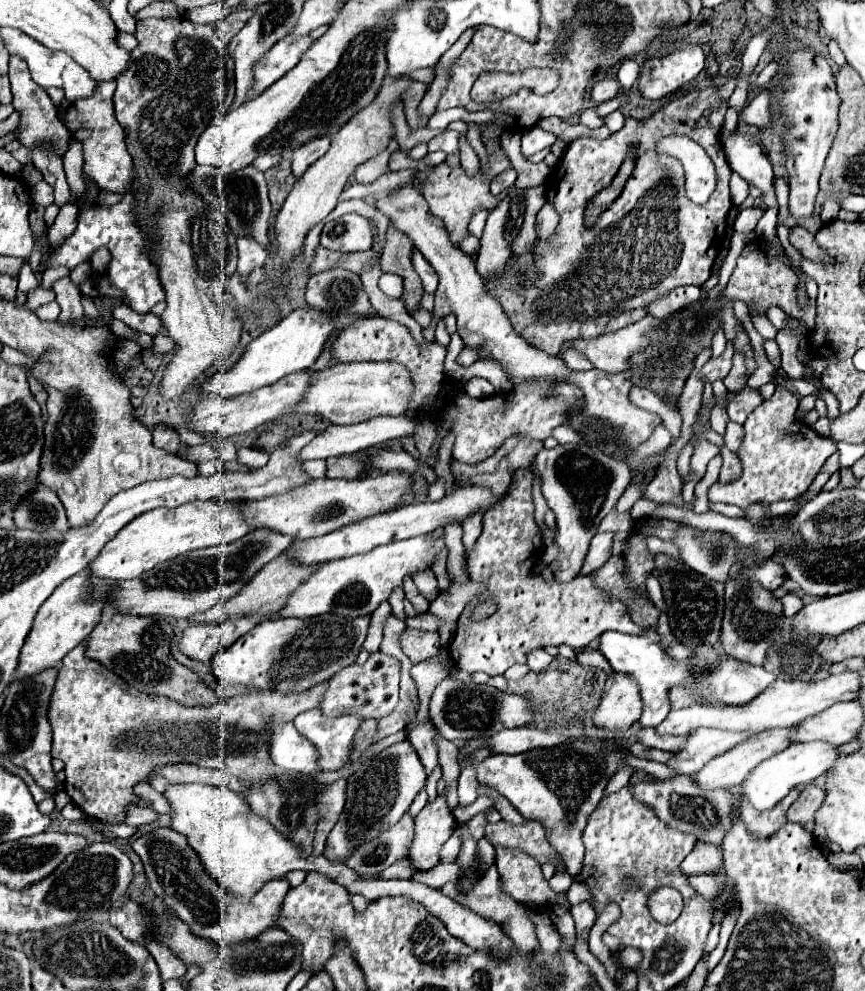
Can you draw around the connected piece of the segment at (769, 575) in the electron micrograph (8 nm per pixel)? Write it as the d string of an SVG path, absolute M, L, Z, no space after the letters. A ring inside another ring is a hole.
M767 560L765 564L761 564L757 568L745 570L743 576L759 580L767 590L777 590L785 582L785 578L787 578L785 576L785 570L777 562L773 562L773 560Z

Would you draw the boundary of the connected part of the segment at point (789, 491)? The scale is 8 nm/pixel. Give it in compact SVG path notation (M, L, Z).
M777 386L775 394L769 400L763 400L743 424L745 438L737 456L741 460L743 472L737 480L729 484L715 482L707 496L711 502L735 504L739 508L747 508L751 502L777 502L791 500L799 494L805 494L813 484L817 472L825 464L825 460L837 452L837 442L833 438L819 436L805 422L795 420L795 408L799 400L785 386Z

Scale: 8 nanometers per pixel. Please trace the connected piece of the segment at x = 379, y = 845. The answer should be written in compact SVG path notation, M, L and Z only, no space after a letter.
M407 812L393 828L381 832L379 838L365 842L363 846L359 846L359 850L351 852L345 864L363 878L379 878L381 870L407 856L413 836L415 820Z

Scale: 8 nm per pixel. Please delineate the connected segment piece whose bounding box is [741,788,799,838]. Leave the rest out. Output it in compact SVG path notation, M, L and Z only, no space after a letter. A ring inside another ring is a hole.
M795 788L795 790L791 790L791 794L787 794L787 798L783 798L783 802L779 802L779 806L771 808L769 812L755 810L741 796L741 818L743 818L745 826L747 826L747 832L753 838L771 838L773 834L777 834L777 830L783 824L787 824L787 810L795 802L797 796L799 796L799 790Z

